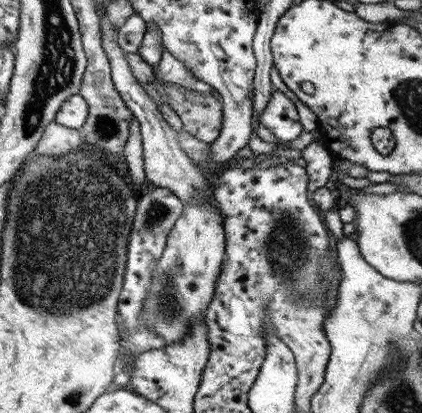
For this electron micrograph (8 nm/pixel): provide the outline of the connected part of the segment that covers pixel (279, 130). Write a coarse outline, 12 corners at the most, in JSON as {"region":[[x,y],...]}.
{"region":[[273,88],[261,124],[282,142],[302,131],[294,104]]}

